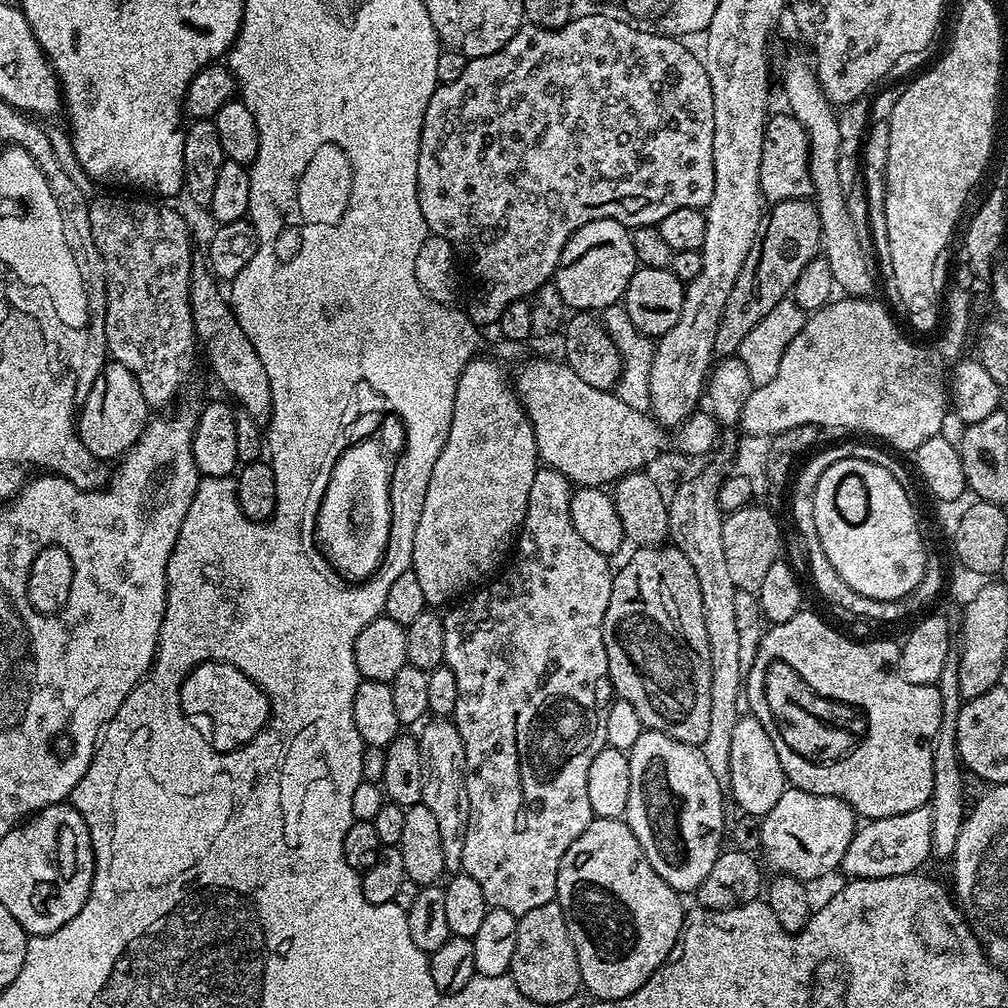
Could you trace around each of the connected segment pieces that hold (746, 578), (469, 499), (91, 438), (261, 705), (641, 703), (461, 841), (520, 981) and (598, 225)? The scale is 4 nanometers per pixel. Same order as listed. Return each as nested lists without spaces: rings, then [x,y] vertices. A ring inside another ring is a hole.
[[[753,502],[744,508],[727,513],[722,526],[722,550],[726,550],[726,566],[730,569],[730,579],[734,581],[736,589],[744,594],[759,593],[770,566],[774,566],[774,562],[781,559],[782,556],[782,552],[780,552],[780,524],[776,521],[777,513],[767,506],[759,508],[758,504]]]
[[[477,358],[468,363],[458,378],[450,434],[446,446],[442,446],[442,454],[438,454],[438,462],[434,462],[434,474],[430,474],[426,502],[422,502],[422,514],[418,518],[418,530],[414,530],[410,570],[418,574],[424,603],[428,606],[447,605],[483,585],[505,563],[504,555],[513,551],[520,527],[524,525],[530,485],[534,483],[538,467],[534,430],[510,383],[510,376],[499,367],[504,369],[495,359]]]
[[[108,362],[83,394],[84,405],[78,408],[78,438],[98,459],[119,461],[136,445],[150,419],[150,409],[146,398],[142,398],[138,378],[134,378],[126,366]]]
[[[208,661],[197,664],[180,687],[180,705],[187,712],[208,712],[218,720],[216,744],[221,752],[233,752],[252,741],[268,723],[271,704],[254,681],[230,663]]]
[[[675,546],[636,548],[633,553],[621,568],[615,569],[610,606],[606,606],[602,626],[613,693],[634,706],[645,729],[661,732],[678,742],[699,746],[710,731],[712,659],[698,574],[694,574],[690,558],[686,558],[686,554],[679,552]]]
[[[429,719],[420,730],[418,739],[422,754],[422,802],[434,813],[434,818],[438,818],[444,866],[449,873],[455,874],[462,868],[462,846],[466,846],[468,829],[468,795],[464,773],[466,750],[462,746],[462,734],[458,734],[451,719]]]
[[[555,900],[546,902],[546,906],[534,906],[534,910],[519,917],[510,975],[528,1000],[554,1006],[558,1002],[577,999],[576,991],[582,988],[578,954],[566,926],[566,914],[562,914],[562,906]]]
[[[595,220],[586,222],[586,226],[574,230],[574,234],[566,242],[556,267],[554,283],[558,294],[562,294],[565,305],[569,309],[576,308],[572,310],[588,314],[593,311],[591,308],[601,310],[611,304],[621,303],[624,299],[626,286],[630,286],[630,278],[636,273],[637,267],[631,231],[617,220]]]

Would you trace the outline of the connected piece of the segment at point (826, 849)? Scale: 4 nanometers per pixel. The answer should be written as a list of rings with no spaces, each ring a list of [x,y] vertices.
[[[785,787],[782,798],[774,802],[774,806],[763,816],[760,822],[762,830],[762,842],[760,852],[765,865],[773,868],[772,872],[784,873],[796,876],[805,882],[812,882],[827,872],[832,872],[841,867],[843,855],[850,846],[852,837],[858,829],[858,817],[852,807],[837,796],[823,796],[822,794],[810,794],[801,788]]]

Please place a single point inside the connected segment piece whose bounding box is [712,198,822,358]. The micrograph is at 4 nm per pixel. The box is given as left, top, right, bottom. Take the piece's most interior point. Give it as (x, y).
(791, 238)

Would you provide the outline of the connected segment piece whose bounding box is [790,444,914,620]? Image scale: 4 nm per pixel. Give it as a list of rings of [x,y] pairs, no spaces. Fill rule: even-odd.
[[[836,444],[833,448],[824,448],[821,452],[815,452],[813,451],[799,465],[799,468],[801,467],[800,473],[798,473],[798,468],[790,484],[790,500],[792,496],[792,520],[796,523],[801,538],[804,539],[804,548],[808,551],[808,572],[812,575],[812,584],[816,587],[817,594],[826,603],[833,604],[834,607],[841,608],[842,611],[849,612],[852,616],[861,616],[864,620],[902,619],[908,612],[909,601],[907,599],[879,600],[878,598],[866,598],[866,594],[858,594],[858,590],[854,590],[850,586],[850,582],[846,582],[846,578],[842,578],[842,574],[838,574],[838,570],[834,570],[834,566],[830,566],[830,558],[826,558],[826,550],[822,550],[822,542],[818,538],[818,530],[814,526],[814,510],[812,507],[814,506],[814,494],[818,486],[818,478],[822,478],[822,474],[826,474],[826,470],[830,470],[830,466],[834,466],[834,462],[842,462],[842,458],[863,456],[870,462],[882,466],[882,470],[890,470],[890,474],[894,474],[894,478],[898,478],[898,482],[902,482],[906,486],[911,485],[911,480],[914,480],[913,473],[909,469],[908,473],[894,457],[887,456],[886,453],[879,452],[878,449],[871,448],[868,444]]]

